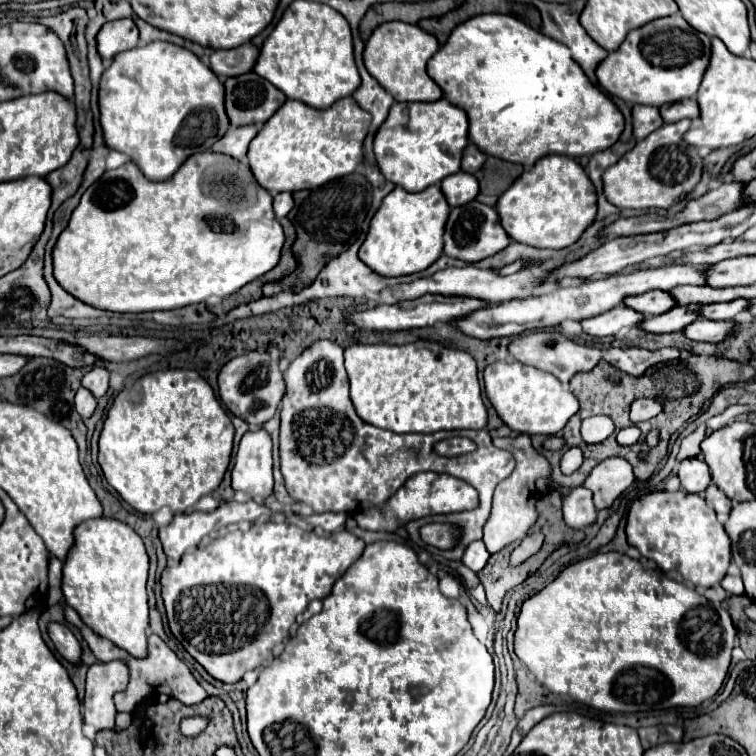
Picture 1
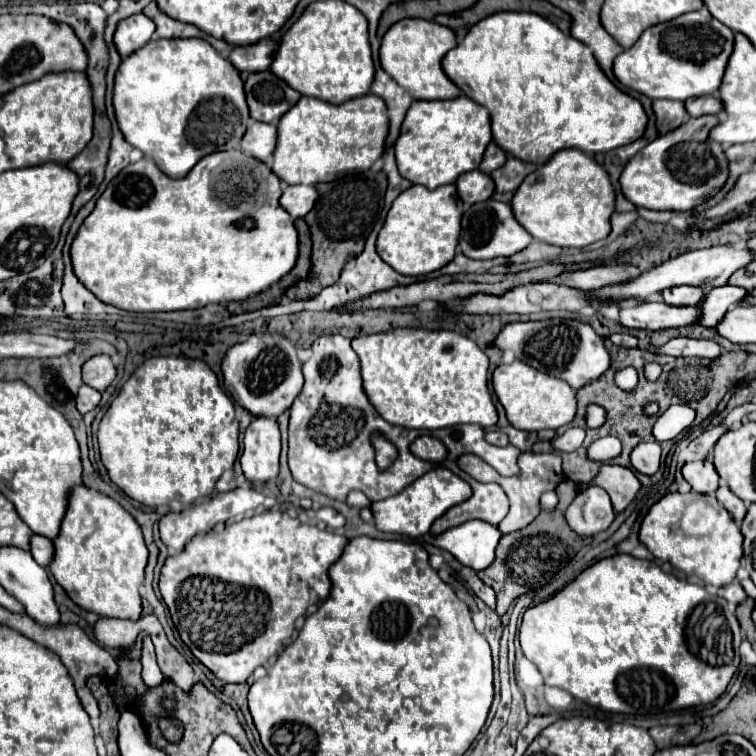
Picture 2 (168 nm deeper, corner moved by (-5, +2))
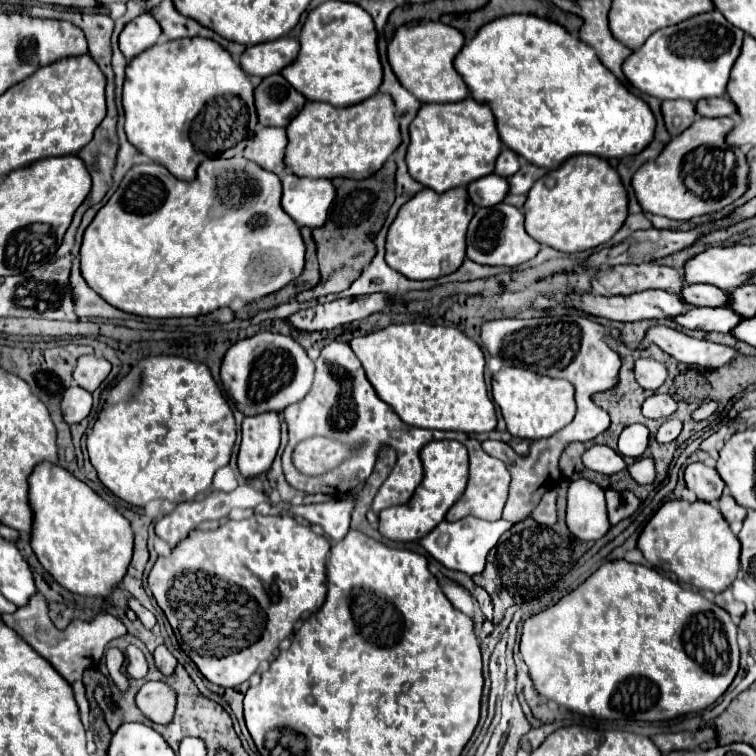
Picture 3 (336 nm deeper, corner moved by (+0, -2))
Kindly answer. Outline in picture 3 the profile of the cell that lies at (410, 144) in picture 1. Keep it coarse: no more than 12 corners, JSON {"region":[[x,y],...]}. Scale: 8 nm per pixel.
{"region":[[423,104],[409,174],[435,192],[495,170],[491,108]]}

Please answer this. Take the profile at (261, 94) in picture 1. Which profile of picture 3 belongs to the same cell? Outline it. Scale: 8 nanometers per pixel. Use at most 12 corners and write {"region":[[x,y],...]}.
{"region":[[281,74],[255,88],[263,126],[287,128],[307,98]]}

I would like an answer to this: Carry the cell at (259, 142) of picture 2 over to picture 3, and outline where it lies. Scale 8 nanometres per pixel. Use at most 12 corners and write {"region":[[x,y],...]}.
{"region":[[259,128],[245,158],[273,174],[287,168],[285,128]]}

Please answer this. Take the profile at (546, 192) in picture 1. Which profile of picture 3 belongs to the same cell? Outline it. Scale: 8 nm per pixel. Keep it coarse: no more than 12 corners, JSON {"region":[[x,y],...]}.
{"region":[[579,154],[535,182],[523,206],[539,244],[585,252],[627,218],[603,158]]}

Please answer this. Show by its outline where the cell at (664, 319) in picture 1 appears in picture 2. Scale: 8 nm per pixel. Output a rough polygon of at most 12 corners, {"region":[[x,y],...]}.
{"region":[[738,286],[706,292],[698,324],[712,328],[748,292]]}

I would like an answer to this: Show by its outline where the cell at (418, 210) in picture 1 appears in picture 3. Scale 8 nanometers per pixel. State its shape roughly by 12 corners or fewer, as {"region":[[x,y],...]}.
{"region":[[431,188],[401,206],[389,266],[411,280],[465,260],[467,188]]}

